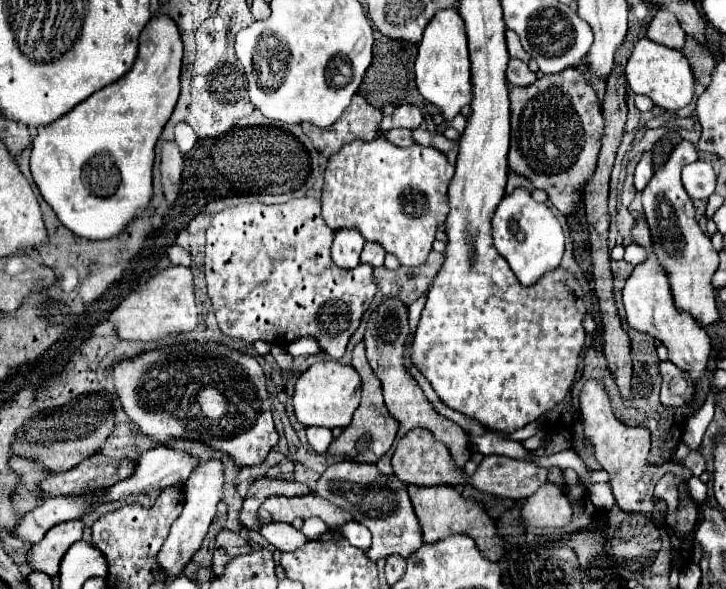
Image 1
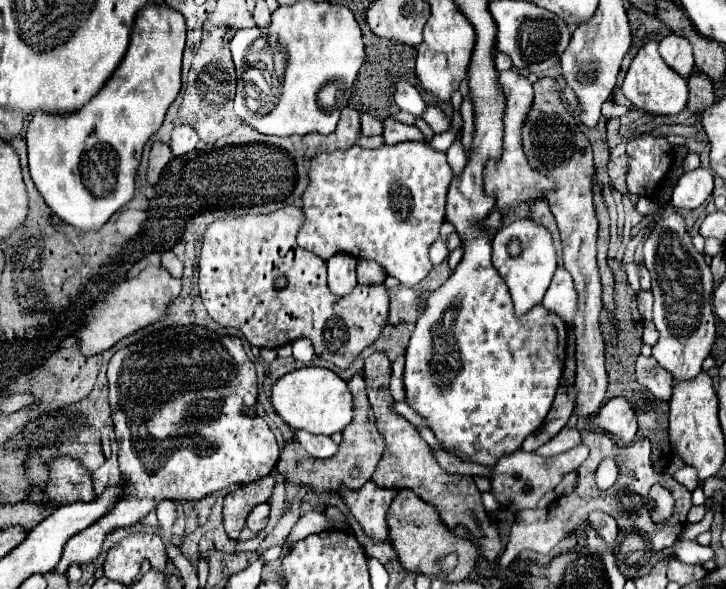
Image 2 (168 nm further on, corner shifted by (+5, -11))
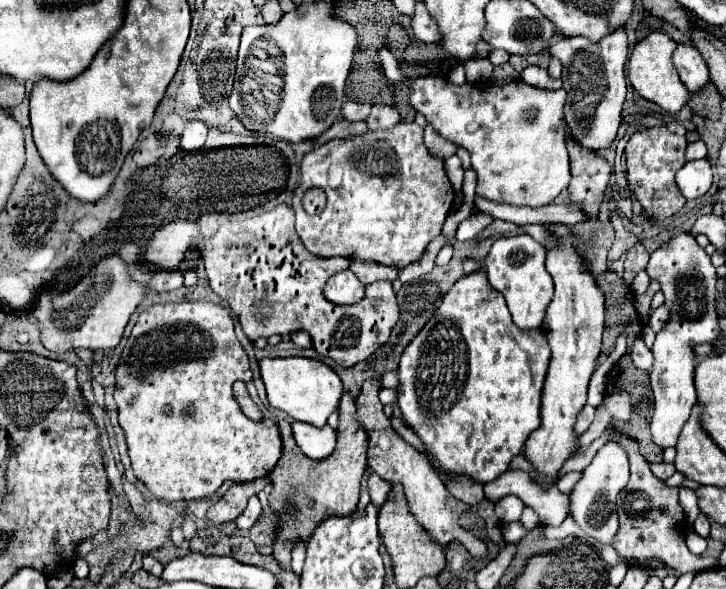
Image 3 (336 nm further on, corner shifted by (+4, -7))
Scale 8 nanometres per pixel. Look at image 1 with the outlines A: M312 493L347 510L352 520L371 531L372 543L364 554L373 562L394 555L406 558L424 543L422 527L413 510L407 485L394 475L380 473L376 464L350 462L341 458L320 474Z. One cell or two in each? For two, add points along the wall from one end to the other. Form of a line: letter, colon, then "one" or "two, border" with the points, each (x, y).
A: one

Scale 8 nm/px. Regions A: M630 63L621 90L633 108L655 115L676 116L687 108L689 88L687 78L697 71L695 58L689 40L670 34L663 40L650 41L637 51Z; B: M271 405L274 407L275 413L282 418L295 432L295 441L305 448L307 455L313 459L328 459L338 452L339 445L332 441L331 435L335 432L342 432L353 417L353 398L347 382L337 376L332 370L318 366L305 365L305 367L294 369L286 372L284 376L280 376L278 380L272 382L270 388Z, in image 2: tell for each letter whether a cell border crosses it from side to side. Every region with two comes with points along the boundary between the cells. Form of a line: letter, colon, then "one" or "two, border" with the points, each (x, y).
A: two, border (659, 42), (658, 50), (661, 58), (686, 79)
B: two, border (296, 431), (303, 429), (311, 433), (330, 436)

